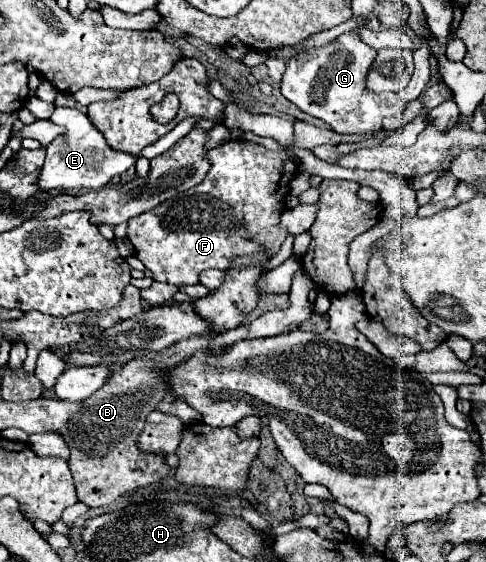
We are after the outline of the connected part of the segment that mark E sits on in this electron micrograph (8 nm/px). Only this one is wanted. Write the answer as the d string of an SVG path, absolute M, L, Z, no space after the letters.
M55 107L55 113L51 115L51 121L57 125L67 127L67 133L63 137L57 137L49 147L47 147L47 159L41 169L39 177L39 187L43 191L51 189L101 189L105 187L115 175L121 175L129 167L135 165L135 157L129 153L113 151L105 137L93 127L89 117L81 113L79 109L71 107Z

